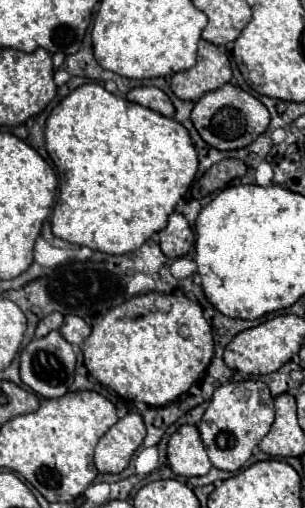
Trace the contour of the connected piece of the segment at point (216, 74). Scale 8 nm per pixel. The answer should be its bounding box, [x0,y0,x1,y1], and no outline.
[170,39,232,102]

